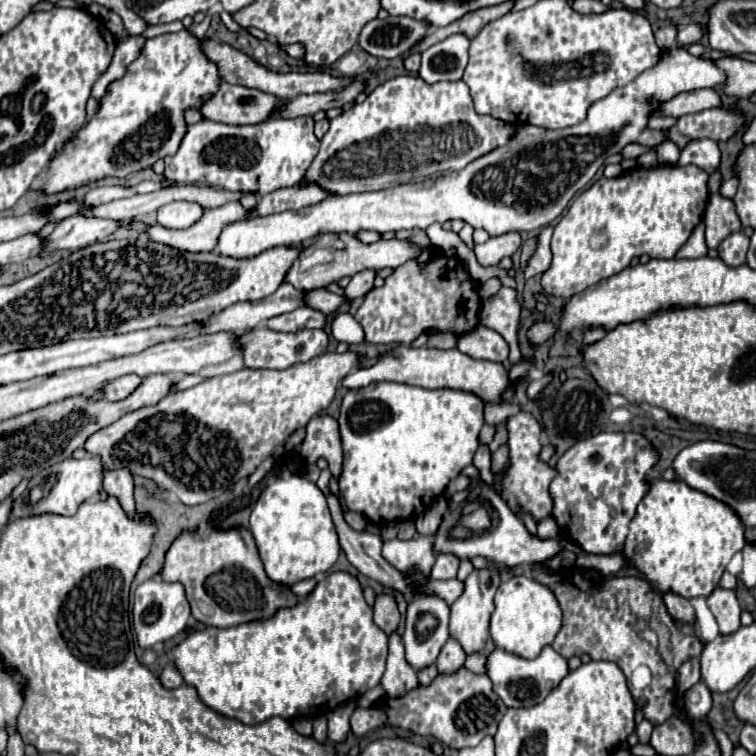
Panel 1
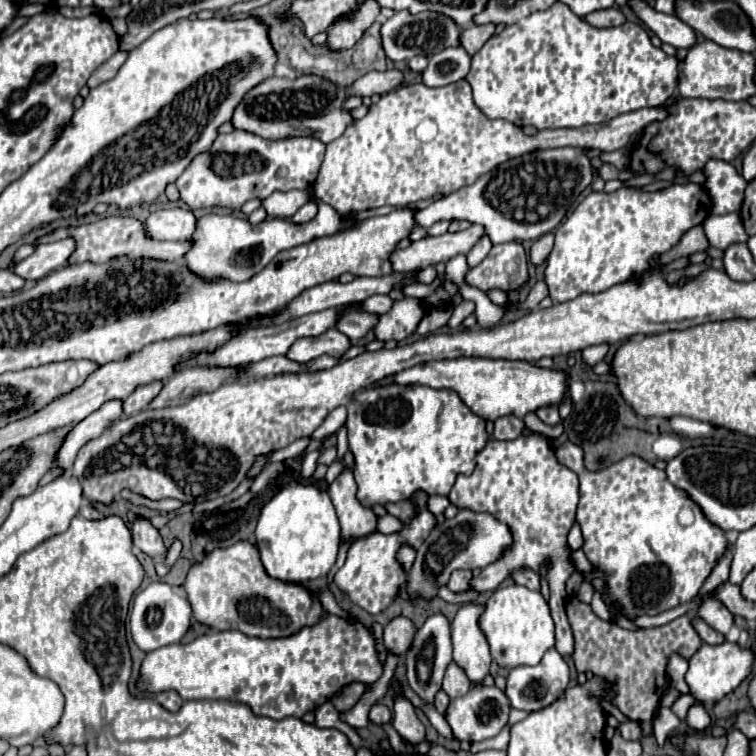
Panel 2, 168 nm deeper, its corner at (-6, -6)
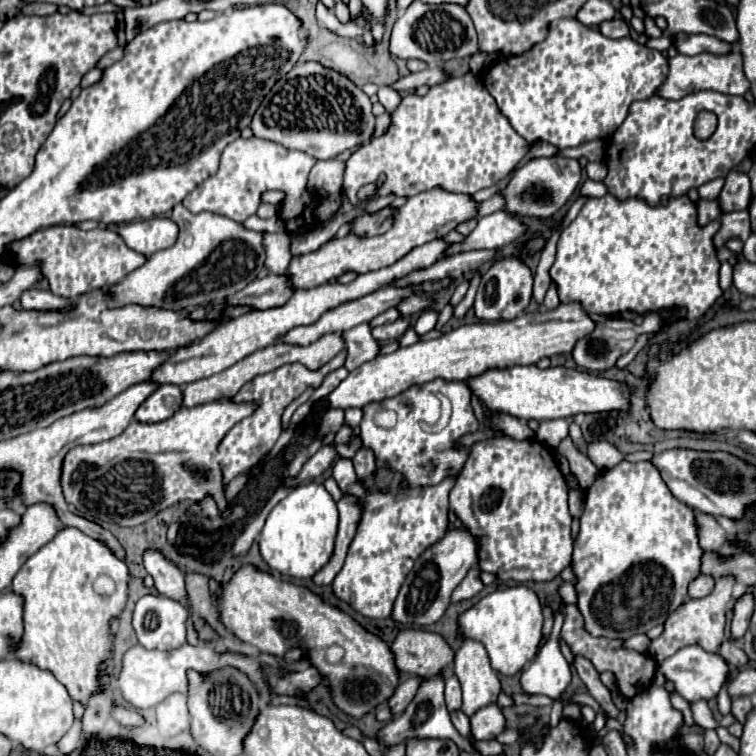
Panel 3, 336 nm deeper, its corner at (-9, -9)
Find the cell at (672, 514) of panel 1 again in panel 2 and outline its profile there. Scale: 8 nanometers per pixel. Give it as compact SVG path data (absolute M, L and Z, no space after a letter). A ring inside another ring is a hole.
M571 441L556 448L555 456L561 464L567 465L579 475L581 499L577 505L577 523L583 531L583 551L591 565L605 575L605 589L601 593L601 599L609 609L615 611L613 619L657 615L677 607L679 603L691 601L697 595L703 581L709 577L717 559L725 553L729 545L727 535L717 525L707 521L703 511L699 511L699 507L695 507L695 503L691 503L691 499L687 499L683 491L675 489L669 483L665 471L653 467L637 455L629 455L601 471L583 469L583 451ZM685 507L689 507L695 515L695 521L689 527L683 527L677 521L679 511Z

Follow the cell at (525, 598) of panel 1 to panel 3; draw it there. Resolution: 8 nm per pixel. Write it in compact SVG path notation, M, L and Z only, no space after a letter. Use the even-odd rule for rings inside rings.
M512 586L486 594L476 606L460 616L460 634L484 644L490 664L504 676L520 672L538 652L542 642L542 604L538 596L526 586Z

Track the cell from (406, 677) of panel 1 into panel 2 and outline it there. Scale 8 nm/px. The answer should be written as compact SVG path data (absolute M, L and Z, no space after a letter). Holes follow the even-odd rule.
M393 683L393 689L397 691L397 699L395 699L395 719L393 719L393 727L399 731L399 735L409 741L411 745L419 745L425 741L425 727L421 725L421 721L415 715L413 705L401 695L401 689L397 683Z

